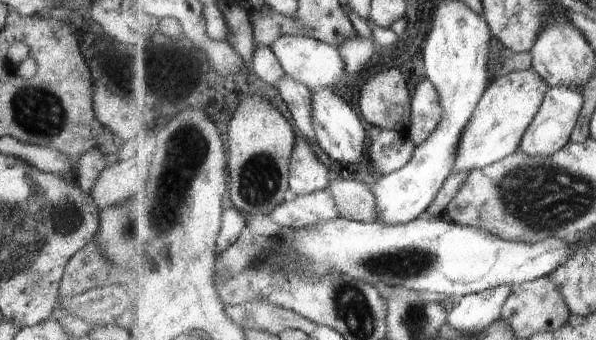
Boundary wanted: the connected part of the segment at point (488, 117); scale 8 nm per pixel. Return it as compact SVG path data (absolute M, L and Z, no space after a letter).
M535 67L528 71L506 70L498 79L492 81L470 125L462 135L458 159L452 173L484 169L515 154L521 148L523 139L540 113L550 90L550 83L544 77L540 77Z

